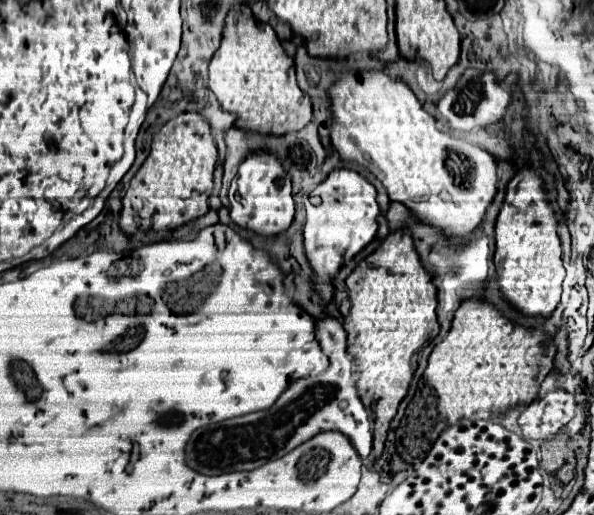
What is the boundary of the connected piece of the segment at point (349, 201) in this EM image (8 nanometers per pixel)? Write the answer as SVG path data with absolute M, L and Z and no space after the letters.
M334 169L306 199L306 225L304 225L304 251L308 257L308 263L314 271L312 287L322 297L322 301L330 303L334 299L334 285L332 279L340 271L340 267L352 259L358 251L362 251L378 231L378 215L380 205L376 201L376 189L372 183L368 183L362 175L358 175L352 169Z

